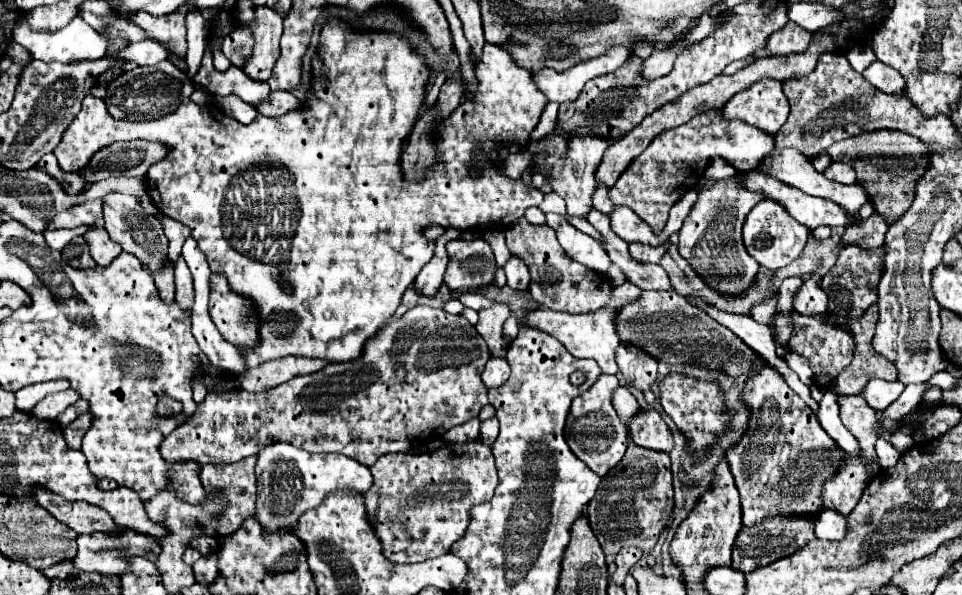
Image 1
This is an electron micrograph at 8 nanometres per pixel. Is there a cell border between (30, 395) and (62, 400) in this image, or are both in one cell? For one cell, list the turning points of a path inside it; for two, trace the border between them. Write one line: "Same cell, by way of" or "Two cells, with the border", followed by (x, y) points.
Two cells, with the border (32, 413), (33, 408), (49, 394), (62, 392), (71, 387)

